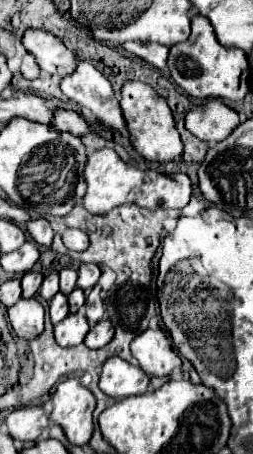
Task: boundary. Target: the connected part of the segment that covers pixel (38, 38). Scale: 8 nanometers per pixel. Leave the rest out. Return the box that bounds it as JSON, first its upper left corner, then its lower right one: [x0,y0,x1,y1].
[22,29,78,77]

